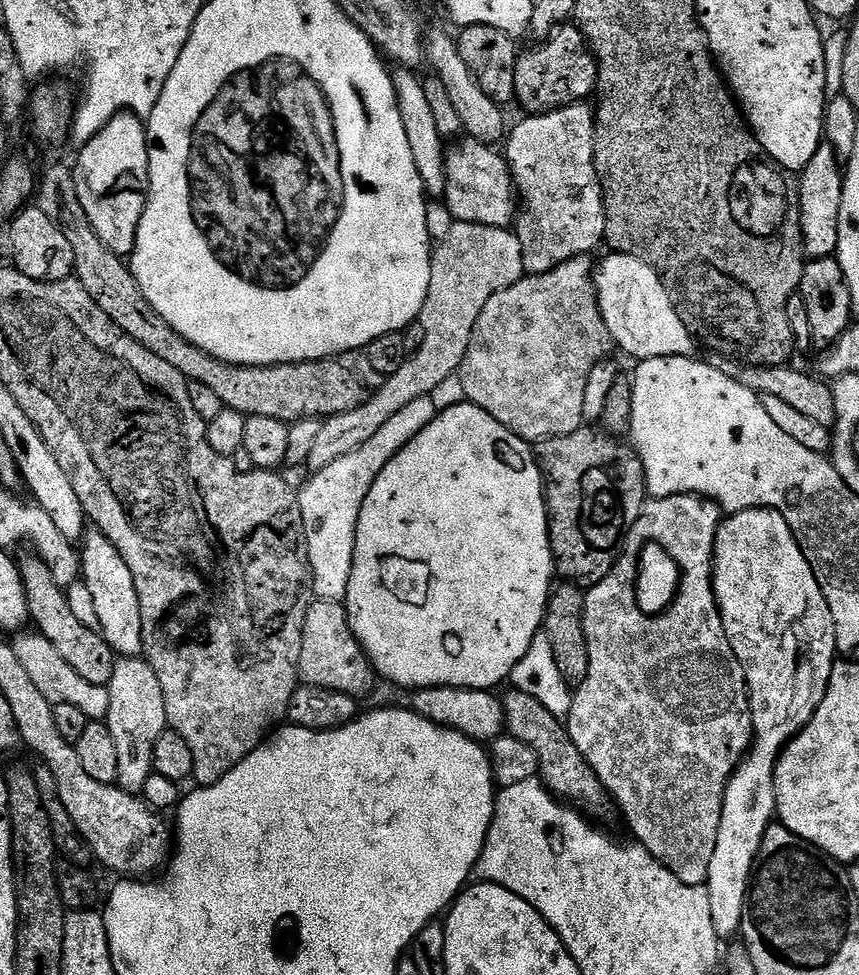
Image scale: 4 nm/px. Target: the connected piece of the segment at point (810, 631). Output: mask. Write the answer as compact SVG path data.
M773 508L733 512L721 523L712 551L712 589L726 626L726 638L730 638L730 646L738 662L742 662L752 711L752 747L745 752L735 774L728 780L722 802L722 822L718 826L718 846L714 846L714 858L710 858L706 885L714 930L722 938L732 938L739 933L744 917L752 868L756 864L762 838L776 816L776 763L785 746L808 725L814 710L818 710L828 689L832 665L836 663L838 653L834 618L822 594L822 586L818 586L818 578L814 578L814 570L810 570L810 562L806 562L806 554L802 554L790 526L786 526L786 518Z

